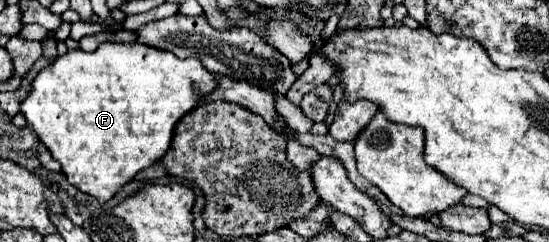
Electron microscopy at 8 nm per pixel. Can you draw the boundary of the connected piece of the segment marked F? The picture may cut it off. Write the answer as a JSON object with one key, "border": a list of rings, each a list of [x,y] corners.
{"border":[[[104,42],[94,52],[68,50],[42,68],[30,84],[28,96],[20,102],[28,126],[38,134],[40,142],[50,150],[52,158],[62,164],[68,182],[80,192],[94,196],[100,202],[110,200],[138,170],[158,162],[170,146],[174,124],[200,104],[200,98],[216,88],[212,74],[198,58],[180,60],[172,52],[146,44],[112,44]]]}

